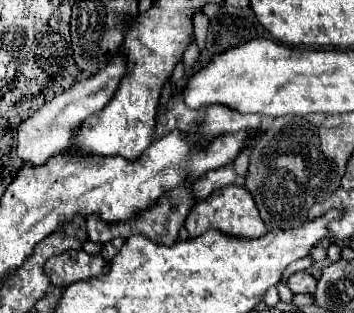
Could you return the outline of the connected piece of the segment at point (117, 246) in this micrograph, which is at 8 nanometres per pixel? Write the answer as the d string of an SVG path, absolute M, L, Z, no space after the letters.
M115 238L113 242L107 242L107 244L103 246L103 250L101 250L101 256L103 256L107 262L111 262L113 256L121 250L123 244L125 244L125 238Z

